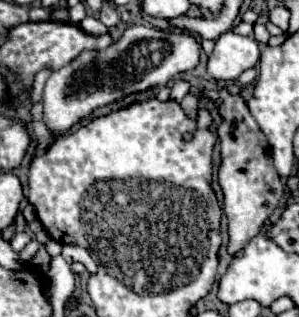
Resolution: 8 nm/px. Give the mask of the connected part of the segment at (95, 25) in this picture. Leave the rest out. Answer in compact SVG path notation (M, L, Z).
M87 16L80 23L81 28L90 33L91 35L103 35L108 32L108 28L99 20L94 17Z

